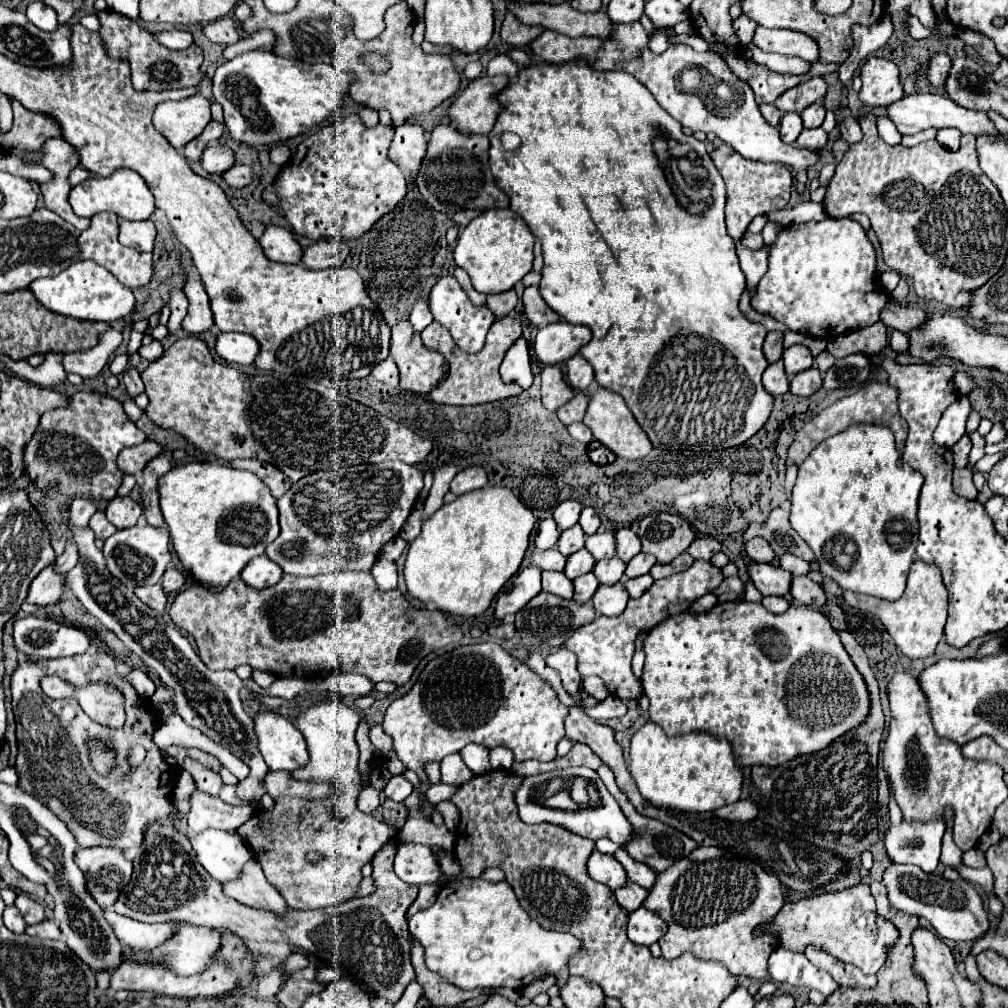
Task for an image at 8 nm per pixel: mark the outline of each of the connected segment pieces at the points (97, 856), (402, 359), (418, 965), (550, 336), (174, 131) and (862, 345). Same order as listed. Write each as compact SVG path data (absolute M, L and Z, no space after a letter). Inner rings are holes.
M88 848L74 854L86 876L86 890L102 908L112 908L120 890L130 882L132 862L116 848Z
M408 320L392 328L390 356L398 364L402 390L428 394L444 378L444 356L430 352Z
M416 940L412 946L412 964L416 968L416 980L424 988L424 994L432 1006L456 1006L464 1000L477 998L485 990L476 988L465 991L460 988L452 988L450 982L444 982L442 978L438 978L438 974L430 972L424 966L424 948Z
M568 322L548 324L540 328L534 338L534 354L546 366L564 364L584 344L588 344L590 338L592 332L588 326L576 326Z
M202 94L178 102L162 102L154 110L154 128L176 150L182 150L190 140L200 136L208 122L210 102Z
M876 322L864 330L848 332L828 340L827 351L836 359L842 359L850 354L862 352L864 354L878 354L888 346L886 324Z

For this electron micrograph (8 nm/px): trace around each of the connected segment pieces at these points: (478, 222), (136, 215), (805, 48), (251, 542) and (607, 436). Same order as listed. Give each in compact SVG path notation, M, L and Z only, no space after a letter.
M490 208L462 230L454 248L454 260L470 274L478 292L497 294L514 288L514 284L532 270L532 248L534 236L518 214L514 214L510 208Z
M120 168L112 176L88 178L86 182L74 186L70 190L70 206L78 216L84 218L92 218L98 212L114 212L124 220L146 220L154 212L154 196L142 176L138 176L134 170Z
M758 26L754 44L762 48L764 52L778 52L782 56L796 56L804 62L816 62L818 60L818 44L810 40L810 36L794 30L770 30L764 26Z
M192 462L164 474L158 492L172 546L184 570L202 586L212 592L222 592L238 576L256 590L278 584L284 574L282 568L268 556L262 556L266 546L280 534L276 498L256 474L218 462Z
M598 388L594 392L594 396L590 398L586 416L584 416L584 424L592 430L594 438L598 442L602 442L606 448L610 448L618 458L624 460L638 460L642 456L646 456L652 450L652 442L648 440L646 432L642 432L640 424L634 420L632 412L628 410L626 402L622 400L622 396L618 396L612 390L606 388Z

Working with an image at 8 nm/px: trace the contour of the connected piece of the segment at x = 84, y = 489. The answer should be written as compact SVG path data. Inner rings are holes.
M76 392L72 396L72 406L64 410L46 412L40 418L40 424L34 436L24 448L24 476L44 496L62 492L62 496L68 496L68 498L90 498L94 502L100 502L100 500L108 502L116 498L116 490L122 484L122 476L124 476L116 464L120 450L142 444L142 442L146 442L146 434L138 430L136 424L132 424L126 418L120 400L110 398L106 394L96 394L96 392Z

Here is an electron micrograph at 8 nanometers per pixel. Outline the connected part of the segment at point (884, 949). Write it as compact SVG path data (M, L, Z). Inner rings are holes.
M860 882L840 892L826 892L796 902L786 902L782 910L774 916L774 920L758 924L758 928L754 928L756 936L764 932L776 936L780 940L780 946L786 950L804 952L808 946L822 948L834 958L858 966L864 974L876 974L884 966L888 950L898 940L898 930L894 930L894 924L882 920L876 914L874 898L866 882Z

